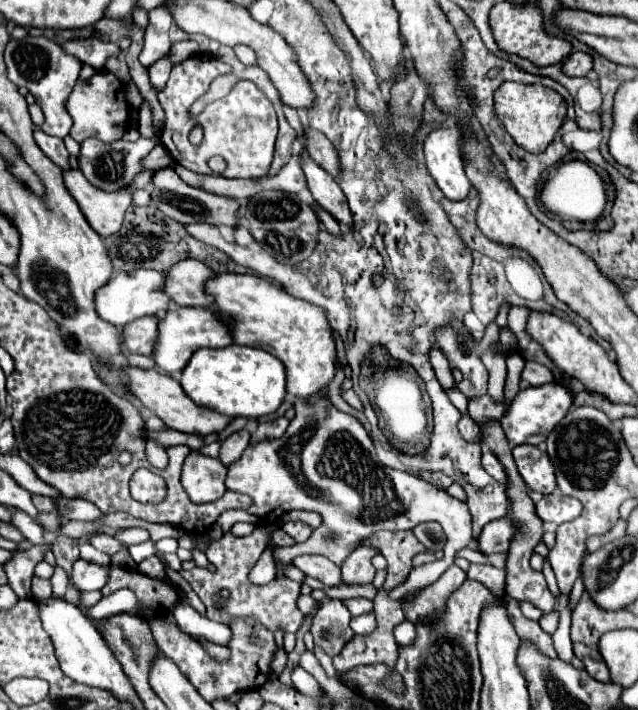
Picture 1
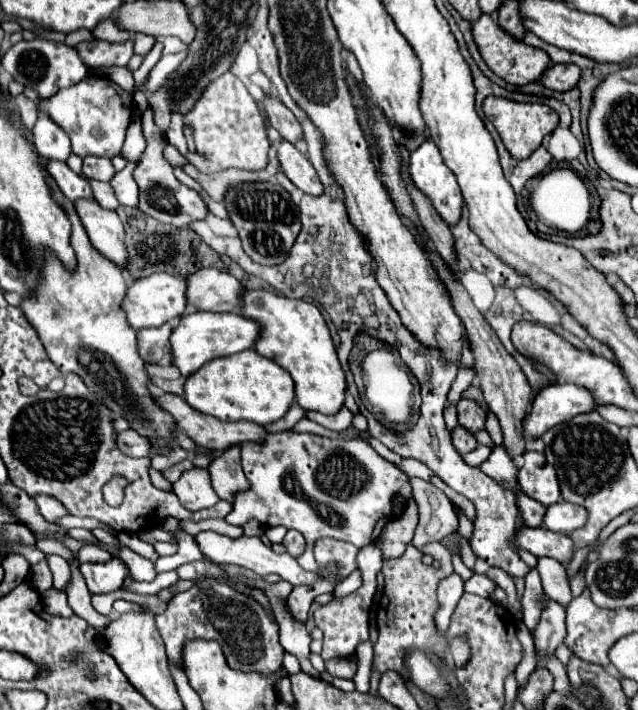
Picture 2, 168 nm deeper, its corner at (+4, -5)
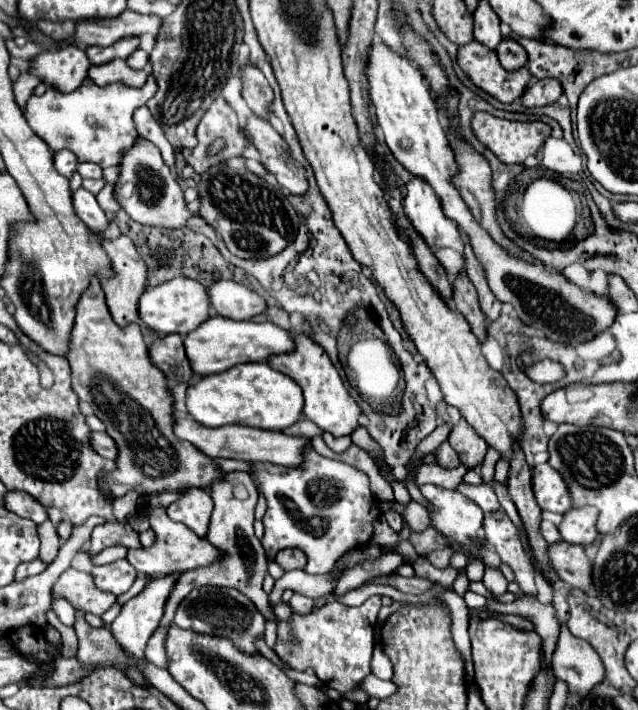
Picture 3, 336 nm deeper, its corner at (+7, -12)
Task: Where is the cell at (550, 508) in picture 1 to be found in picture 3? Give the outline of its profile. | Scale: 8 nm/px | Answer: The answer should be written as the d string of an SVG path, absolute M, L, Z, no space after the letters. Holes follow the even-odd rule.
M592 506L568 510L564 514L562 524L558 526L562 540L566 540L570 544L582 544L582 546L594 544L598 538L596 518L598 518L598 512Z

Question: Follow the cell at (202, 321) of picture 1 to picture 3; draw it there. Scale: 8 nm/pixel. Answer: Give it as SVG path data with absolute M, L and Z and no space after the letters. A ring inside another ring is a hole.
M212 316L208 322L204 322L200 328L192 330L186 338L184 338L184 346L186 346L186 356L192 364L192 370L200 376L208 376L208 374L216 374L216 372L224 372L236 364L244 364L244 362L268 362L270 356L278 356L278 354L286 354L294 350L294 340L290 336L290 332L282 330L280 326L272 324L272 322L234 322L230 318L222 318L222 316Z

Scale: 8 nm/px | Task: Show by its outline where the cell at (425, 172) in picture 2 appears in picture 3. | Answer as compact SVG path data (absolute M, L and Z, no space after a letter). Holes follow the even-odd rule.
M410 180L408 182L408 194L402 200L404 206L404 214L410 220L410 224L414 226L414 230L424 238L426 246L432 250L432 254L436 256L436 260L442 264L442 268L446 270L448 276L460 276L466 274L466 264L464 264L464 240L460 236L458 226L448 220L440 208L438 196L432 192L430 184L424 180Z

